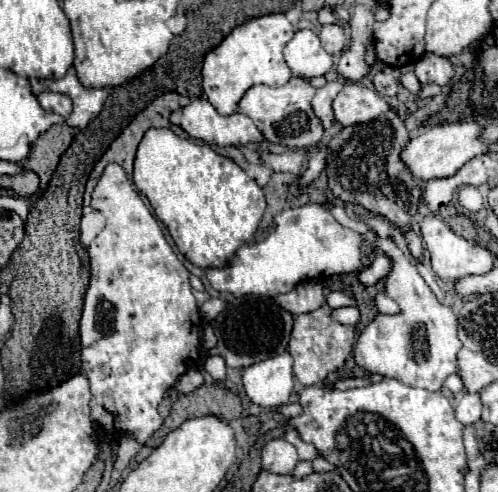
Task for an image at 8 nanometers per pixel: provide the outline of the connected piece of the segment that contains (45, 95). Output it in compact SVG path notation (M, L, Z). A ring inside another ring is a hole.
M42 92L38 96L38 102L40 102L40 106L44 110L56 112L56 114L60 114L64 118L68 118L70 112L72 112L72 100L70 100L70 96L60 94L60 92Z

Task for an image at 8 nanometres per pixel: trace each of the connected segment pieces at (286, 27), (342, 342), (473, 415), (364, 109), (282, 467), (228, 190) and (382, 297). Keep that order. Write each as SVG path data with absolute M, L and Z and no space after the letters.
M268 14L248 20L236 26L214 50L204 56L202 62L202 88L212 106L220 114L232 114L238 110L238 102L244 92L256 84L284 86L292 74L282 56L284 46L292 40L294 28L284 14Z
M326 304L314 312L300 314L294 318L294 328L288 342L288 352L294 358L294 376L304 386L322 382L330 372L338 370L354 346L354 328L342 326L330 318L332 308Z
M464 394L464 398L456 404L456 420L464 426L472 426L480 420L480 396L478 394Z
M346 82L340 94L332 102L334 118L342 126L352 126L358 122L376 120L388 110L388 102L372 88L360 86L360 82Z
M284 438L270 440L262 448L262 468L268 468L270 472L276 472L276 474L292 474L296 462L298 462L298 452Z
M150 128L136 152L134 184L150 200L154 214L166 224L178 250L200 268L222 268L236 250L252 240L266 210L262 188L230 158L216 154L208 144L180 138L170 128Z
M386 292L376 294L376 308L382 314L396 314L398 312L398 304Z

